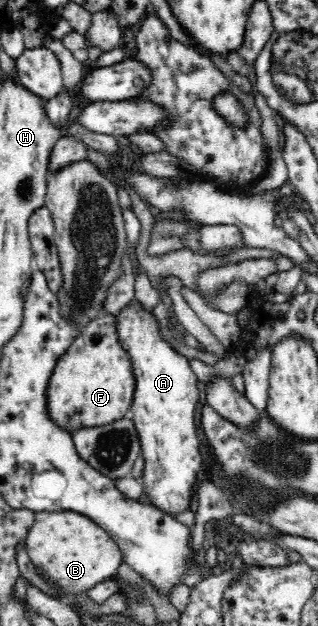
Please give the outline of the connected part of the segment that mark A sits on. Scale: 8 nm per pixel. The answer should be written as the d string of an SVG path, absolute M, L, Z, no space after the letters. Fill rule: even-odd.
M135 298L115 316L117 320L117 340L121 348L129 355L129 362L133 368L135 391L129 414L137 430L141 452L145 460L142 478L147 485L147 493L153 503L167 514L177 513L189 509L191 497L196 492L197 473L201 465L201 451L199 451L199 437L195 424L195 411L202 394L197 383L199 380L189 365L189 359L177 351L163 337L159 322L153 311L143 308Z

